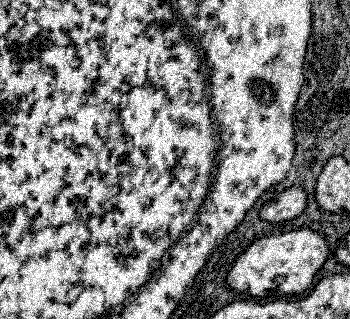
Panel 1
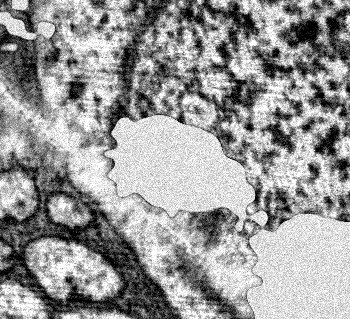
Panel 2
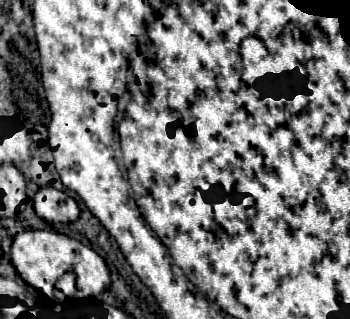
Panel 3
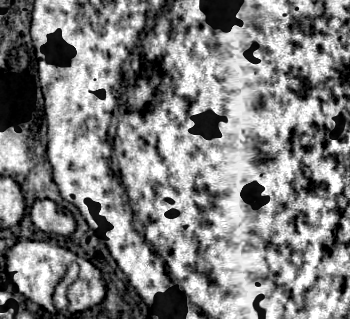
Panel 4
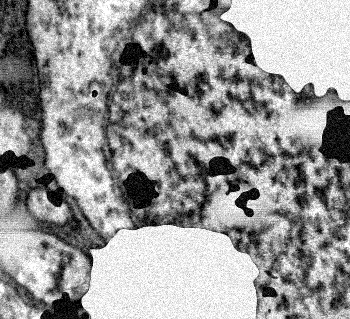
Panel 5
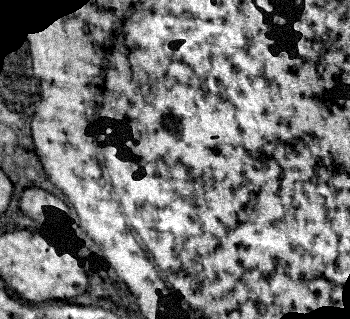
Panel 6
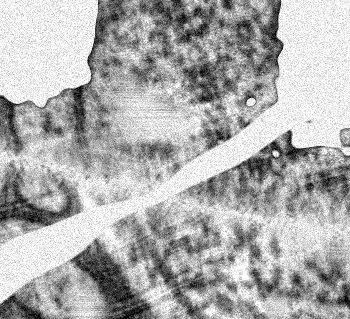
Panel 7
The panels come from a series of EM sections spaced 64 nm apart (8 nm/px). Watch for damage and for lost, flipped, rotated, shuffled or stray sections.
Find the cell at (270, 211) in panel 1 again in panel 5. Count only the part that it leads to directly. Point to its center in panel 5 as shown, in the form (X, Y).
(44, 205)

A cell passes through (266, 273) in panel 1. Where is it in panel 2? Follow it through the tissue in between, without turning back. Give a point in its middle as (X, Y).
(65, 270)

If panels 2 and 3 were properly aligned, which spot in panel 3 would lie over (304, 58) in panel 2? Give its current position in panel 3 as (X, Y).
(312, 64)

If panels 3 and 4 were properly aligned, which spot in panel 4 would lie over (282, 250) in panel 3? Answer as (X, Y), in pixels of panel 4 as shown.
(280, 239)

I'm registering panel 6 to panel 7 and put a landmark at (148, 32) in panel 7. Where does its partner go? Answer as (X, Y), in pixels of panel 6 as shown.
(159, 38)

